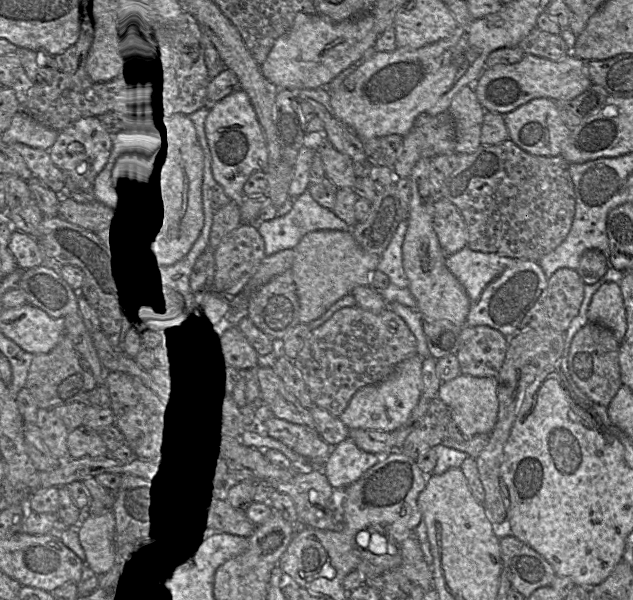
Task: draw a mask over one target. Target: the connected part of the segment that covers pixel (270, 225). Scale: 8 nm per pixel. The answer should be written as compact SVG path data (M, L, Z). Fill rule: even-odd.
M308 190L293 200L293 207L286 215L276 216L272 220L259 221L257 224L257 230L264 240L266 256L273 255L281 250L294 249L301 238L312 231L340 230L351 232L351 228L337 217L333 210L317 203Z

